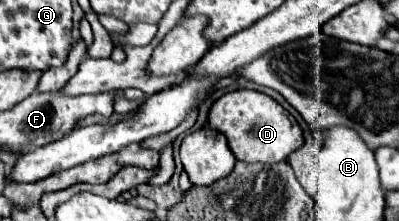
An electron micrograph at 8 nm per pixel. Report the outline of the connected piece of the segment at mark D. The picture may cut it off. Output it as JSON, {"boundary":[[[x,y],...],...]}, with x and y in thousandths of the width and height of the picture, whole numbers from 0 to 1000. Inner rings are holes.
{"boundary":[[[591,403],[541,448],[526,484],[521,575],[561,602],[586,710],[617,738],[702,738],[762,647],[742,538],[692,448],[637,403]]]}

